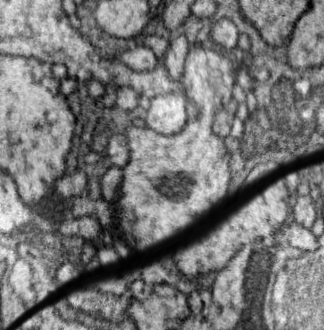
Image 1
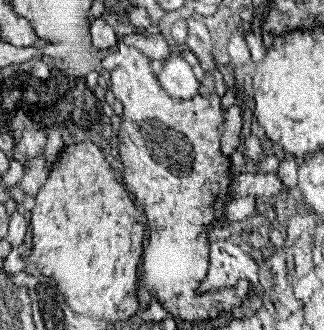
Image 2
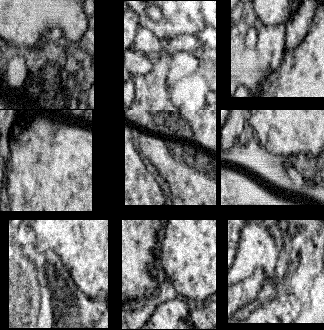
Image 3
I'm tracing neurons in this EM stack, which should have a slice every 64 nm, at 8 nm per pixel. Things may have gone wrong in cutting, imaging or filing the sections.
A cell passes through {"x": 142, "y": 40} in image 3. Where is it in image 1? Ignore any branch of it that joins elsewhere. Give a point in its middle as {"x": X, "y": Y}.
{"x": 173, "y": 61}

